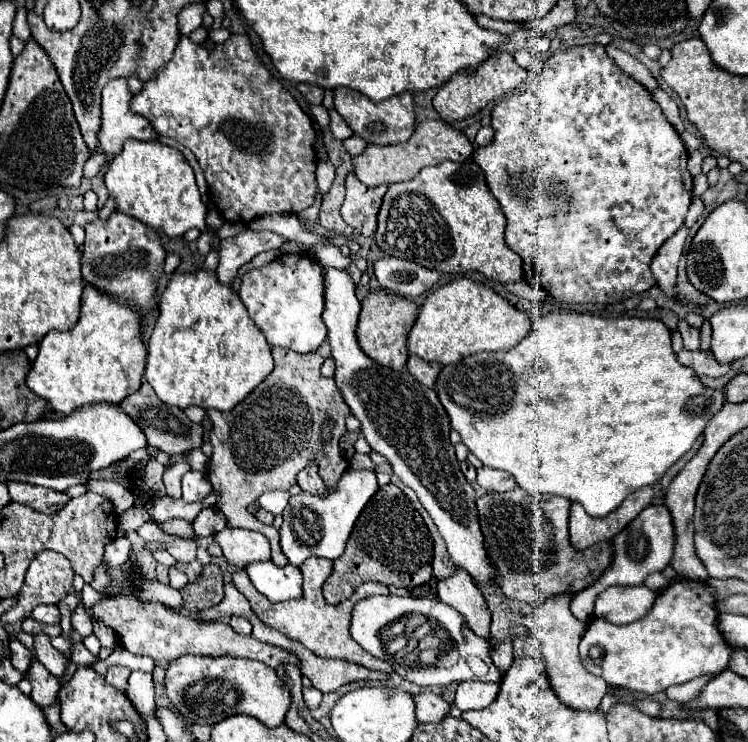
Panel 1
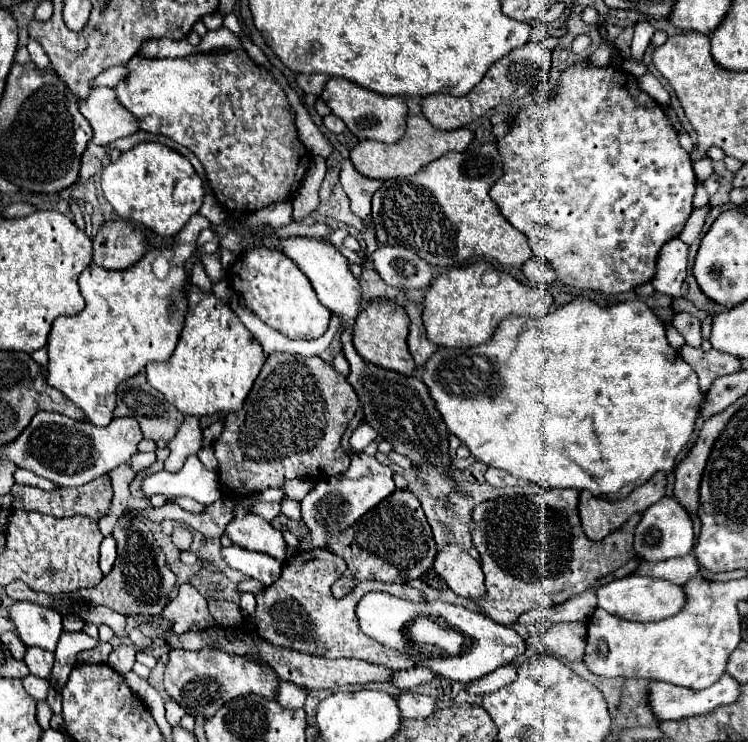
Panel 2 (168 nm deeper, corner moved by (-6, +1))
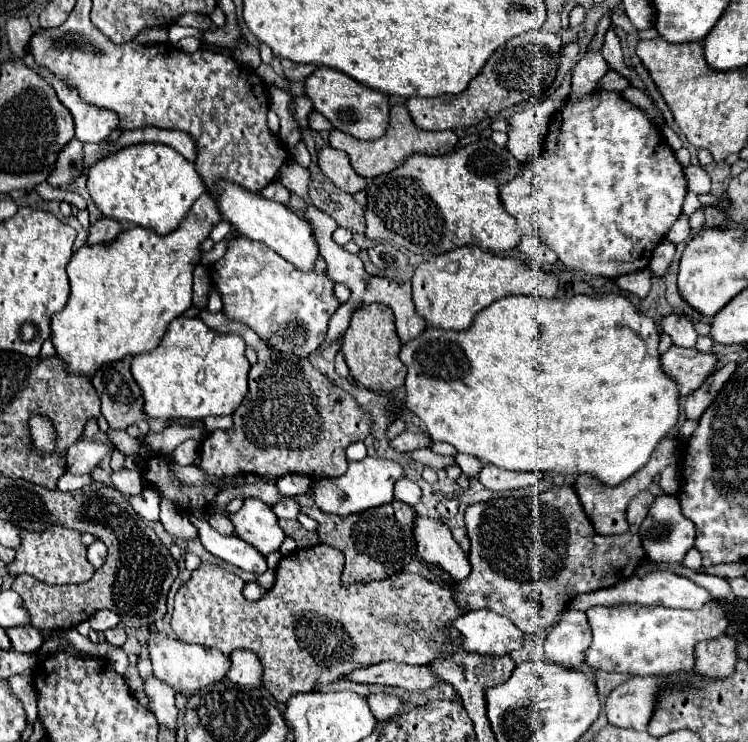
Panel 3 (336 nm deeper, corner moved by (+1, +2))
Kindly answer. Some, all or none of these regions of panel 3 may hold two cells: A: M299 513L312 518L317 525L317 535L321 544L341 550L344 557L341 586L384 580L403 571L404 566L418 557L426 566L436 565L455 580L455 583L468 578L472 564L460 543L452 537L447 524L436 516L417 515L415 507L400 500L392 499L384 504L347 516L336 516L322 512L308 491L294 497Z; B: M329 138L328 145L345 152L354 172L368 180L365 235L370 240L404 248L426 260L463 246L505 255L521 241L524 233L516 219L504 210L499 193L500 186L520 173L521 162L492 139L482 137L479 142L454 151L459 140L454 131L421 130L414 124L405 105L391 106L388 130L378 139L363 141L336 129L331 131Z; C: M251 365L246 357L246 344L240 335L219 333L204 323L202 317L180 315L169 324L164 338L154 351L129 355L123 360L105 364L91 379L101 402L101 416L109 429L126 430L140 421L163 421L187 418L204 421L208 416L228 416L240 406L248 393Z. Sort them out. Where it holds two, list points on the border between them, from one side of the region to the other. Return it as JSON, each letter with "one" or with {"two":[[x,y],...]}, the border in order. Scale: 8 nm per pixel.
{"A":{"two":[[417,515],[413,532],[417,556]]},"B":{"two":[[453,151],[441,155],[412,154],[398,167],[371,177],[368,180]]},"C":{"two":[[133,357],[130,363],[131,376],[141,390],[144,400],[143,412],[148,419]]}}

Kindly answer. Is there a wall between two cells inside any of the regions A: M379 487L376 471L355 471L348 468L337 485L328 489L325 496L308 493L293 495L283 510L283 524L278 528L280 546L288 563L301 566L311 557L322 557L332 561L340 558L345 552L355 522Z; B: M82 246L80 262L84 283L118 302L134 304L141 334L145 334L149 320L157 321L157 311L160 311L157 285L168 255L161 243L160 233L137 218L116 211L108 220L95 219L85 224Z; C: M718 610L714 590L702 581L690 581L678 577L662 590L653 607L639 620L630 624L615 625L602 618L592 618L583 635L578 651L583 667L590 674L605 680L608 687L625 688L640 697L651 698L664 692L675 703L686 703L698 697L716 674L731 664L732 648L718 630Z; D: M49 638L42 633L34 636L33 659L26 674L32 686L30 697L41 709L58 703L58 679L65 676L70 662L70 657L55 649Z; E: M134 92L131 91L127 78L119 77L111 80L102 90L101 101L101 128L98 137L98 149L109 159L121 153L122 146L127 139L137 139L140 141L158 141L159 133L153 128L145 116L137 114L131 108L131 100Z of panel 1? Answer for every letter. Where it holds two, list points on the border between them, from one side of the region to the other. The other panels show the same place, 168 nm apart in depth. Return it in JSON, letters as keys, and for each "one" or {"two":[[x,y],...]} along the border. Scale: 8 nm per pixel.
{"A":"one","B":"one","C":{"two":[[715,674],[708,673],[680,684],[670,685],[663,691]]},"D":{"two":[[33,658],[46,669],[58,678]]},"E":"one"}

